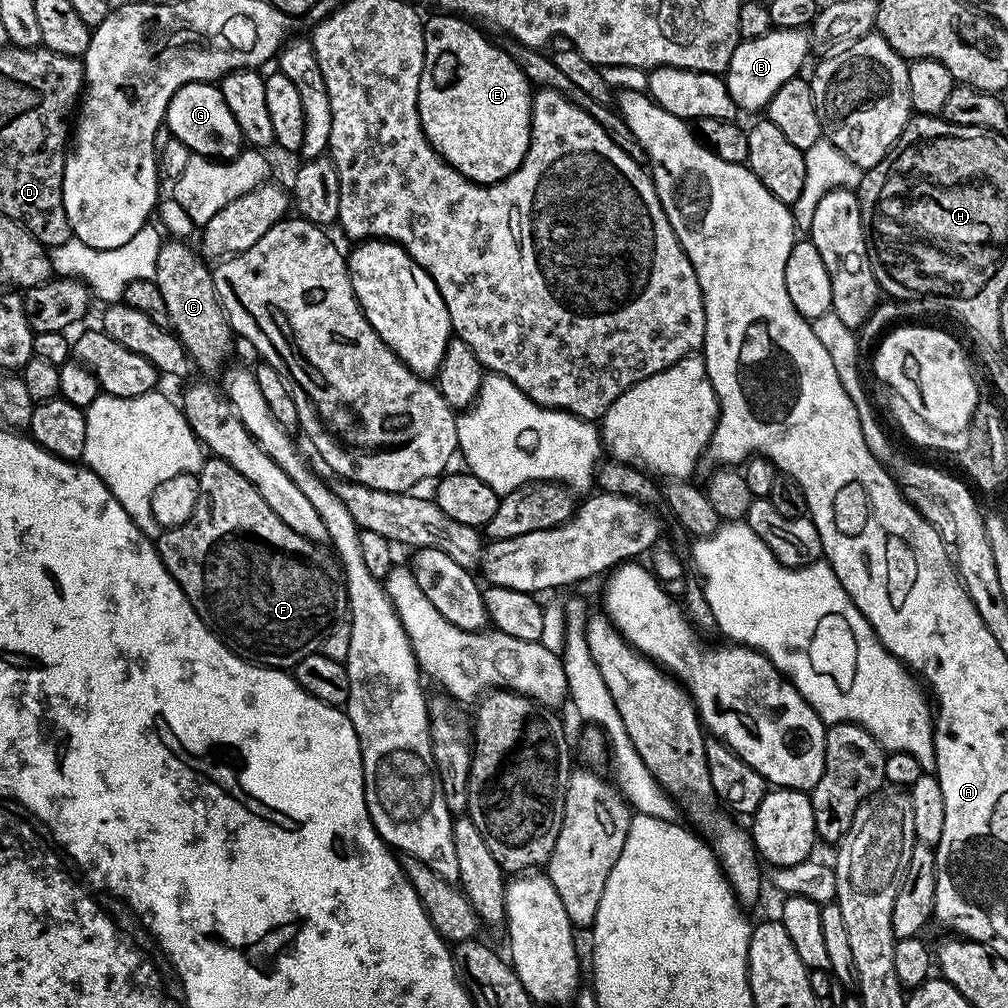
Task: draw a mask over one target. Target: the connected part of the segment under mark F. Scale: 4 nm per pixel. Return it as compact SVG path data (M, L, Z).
M205 459L198 477L197 505L189 520L177 528L163 529L160 539L155 541L166 570L170 570L206 627L211 628L230 651L266 668L295 669L302 658L325 647L328 631L343 616L345 619L348 612L348 590L337 557L331 551L323 552L325 549L313 540L290 530L290 526L266 506L262 494L258 494L230 462Z

